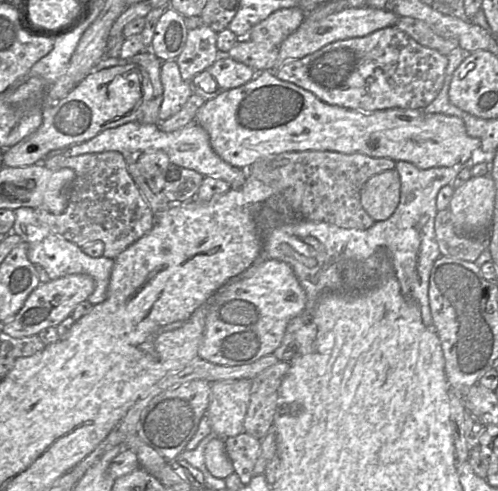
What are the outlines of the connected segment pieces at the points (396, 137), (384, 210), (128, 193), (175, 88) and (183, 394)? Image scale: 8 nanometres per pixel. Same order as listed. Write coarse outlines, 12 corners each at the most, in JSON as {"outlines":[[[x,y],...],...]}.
{"outlines":[[[274,71],[221,90],[194,122],[226,163],[362,153],[467,162],[461,118],[330,105]],[[396,169],[368,179],[361,205],[374,221],[387,220],[400,202]],[[117,151],[42,161],[75,180],[38,220],[115,259],[154,225]],[[176,60],[162,62],[158,120],[178,113],[193,92]],[[193,380],[152,399],[137,435],[168,462],[186,450],[210,403]]]}

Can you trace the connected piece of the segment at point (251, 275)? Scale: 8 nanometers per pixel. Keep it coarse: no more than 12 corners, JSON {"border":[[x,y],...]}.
{"border":[[262,258],[214,297],[198,356],[238,366],[274,353],[306,292]]}

